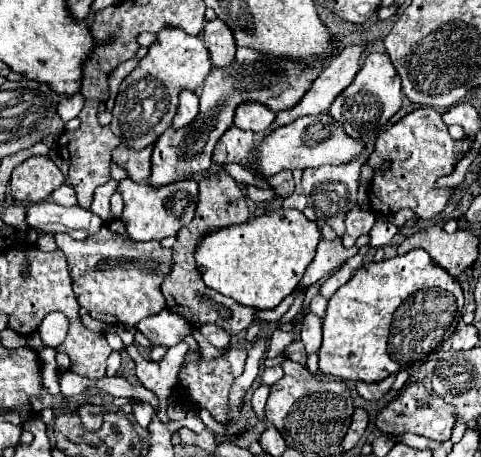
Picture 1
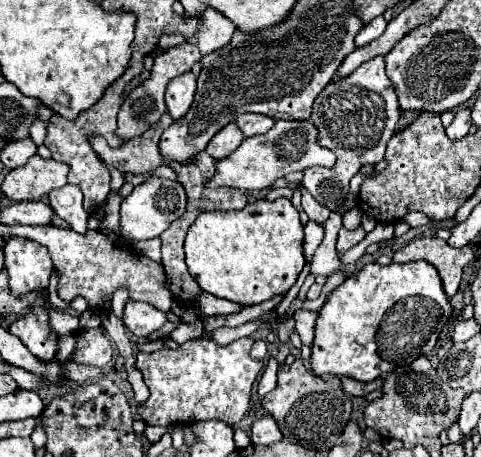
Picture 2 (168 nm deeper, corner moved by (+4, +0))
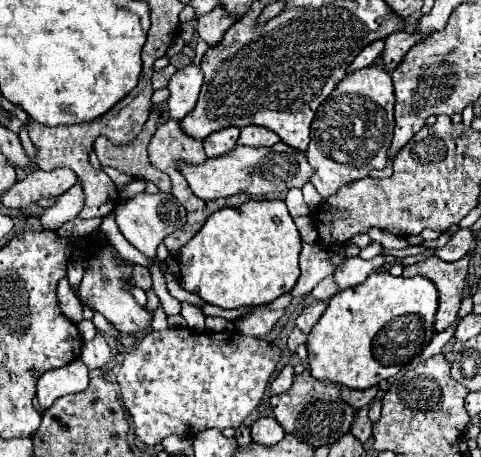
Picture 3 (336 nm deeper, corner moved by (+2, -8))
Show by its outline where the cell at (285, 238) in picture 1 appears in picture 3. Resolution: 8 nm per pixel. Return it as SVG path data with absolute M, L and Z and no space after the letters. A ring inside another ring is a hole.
M249 200L239 208L215 212L203 228L181 250L181 288L201 296L205 302L221 308L263 306L293 290L299 280L301 236L283 200Z

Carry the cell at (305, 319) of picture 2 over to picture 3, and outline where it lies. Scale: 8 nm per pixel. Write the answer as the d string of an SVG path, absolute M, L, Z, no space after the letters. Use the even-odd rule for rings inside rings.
M313 302L311 306L307 306L299 316L297 316L297 328L303 334L309 334L313 330L313 326L317 324L317 320L323 316L325 312L325 304L323 302Z

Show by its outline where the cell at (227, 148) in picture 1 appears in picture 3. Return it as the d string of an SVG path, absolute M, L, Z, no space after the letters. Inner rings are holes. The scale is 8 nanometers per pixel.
M239 128L219 130L219 132L211 134L209 140L203 140L205 154L209 158L217 158L217 156L223 156L223 154L229 154L237 146L237 138L239 138Z

